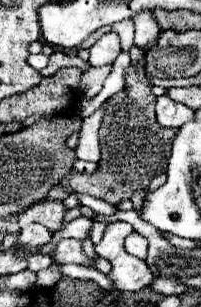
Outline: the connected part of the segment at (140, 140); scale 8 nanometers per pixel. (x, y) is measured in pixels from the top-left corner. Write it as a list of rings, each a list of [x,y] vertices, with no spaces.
[[[145,60],[131,62],[125,70],[125,88],[107,100],[107,110],[99,128],[101,164],[93,174],[73,174],[69,182],[73,192],[89,194],[109,204],[119,204],[121,200],[129,200],[135,190],[149,186],[153,176],[167,172],[169,148],[177,130],[157,124],[157,96],[153,96],[153,86],[145,78],[143,62]]]

